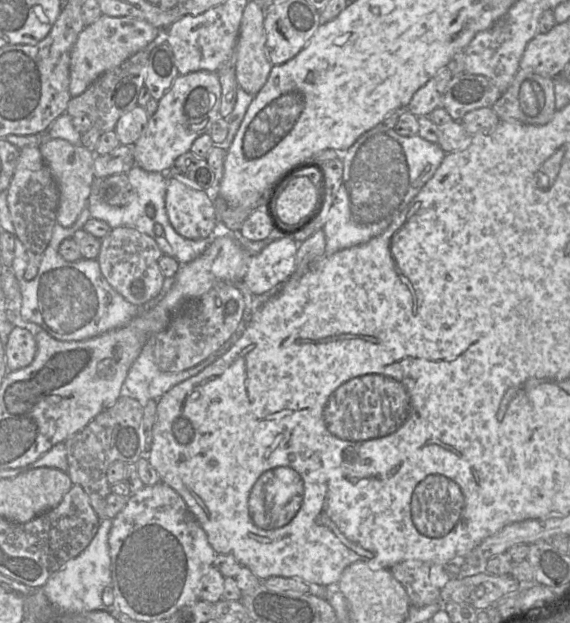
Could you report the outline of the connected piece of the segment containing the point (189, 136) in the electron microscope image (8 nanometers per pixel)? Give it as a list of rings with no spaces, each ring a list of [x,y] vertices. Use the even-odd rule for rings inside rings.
[[[196,71],[186,75],[178,75],[172,87],[158,101],[158,109],[148,120],[148,124],[140,138],[133,145],[135,165],[148,172],[167,173],[174,161],[182,154],[190,151],[193,142],[209,131],[220,117],[221,84],[216,72]]]

